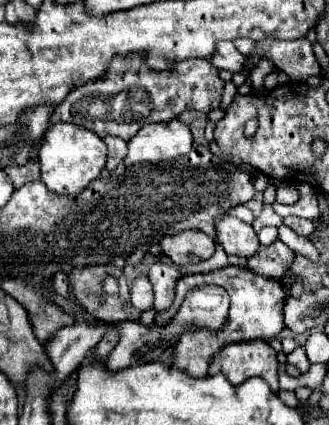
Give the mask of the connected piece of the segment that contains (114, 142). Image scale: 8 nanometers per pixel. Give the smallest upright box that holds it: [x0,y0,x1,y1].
[105,137,127,171]

